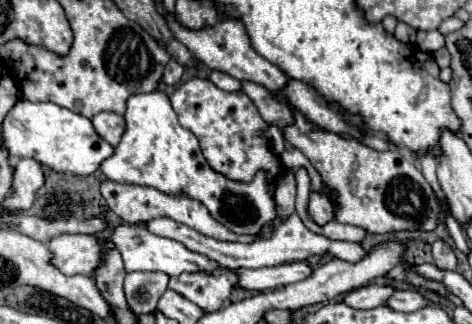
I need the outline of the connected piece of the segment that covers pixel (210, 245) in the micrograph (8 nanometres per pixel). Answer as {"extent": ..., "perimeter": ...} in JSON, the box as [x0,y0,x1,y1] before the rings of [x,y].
{"extent":[146,213,366,269],"perimeter":[[[292,213],[288,219],[284,219],[284,223],[280,221],[274,235],[270,239],[258,239],[254,243],[232,243],[232,241],[218,241],[212,237],[204,237],[202,233],[194,231],[188,225],[180,225],[178,221],[172,221],[168,217],[156,217],[152,221],[146,223],[148,231],[160,237],[168,237],[174,239],[178,243],[182,243],[186,249],[192,249],[194,253],[204,253],[208,259],[216,261],[222,267],[228,269],[260,269],[260,267],[272,267],[272,265],[282,265],[282,263],[290,263],[290,261],[306,261],[310,255],[324,255],[330,253],[338,259],[356,263],[358,259],[362,259],[366,255],[366,251],[358,245],[358,243],[348,243],[348,241],[330,241],[322,235],[312,233],[296,213]]]}

